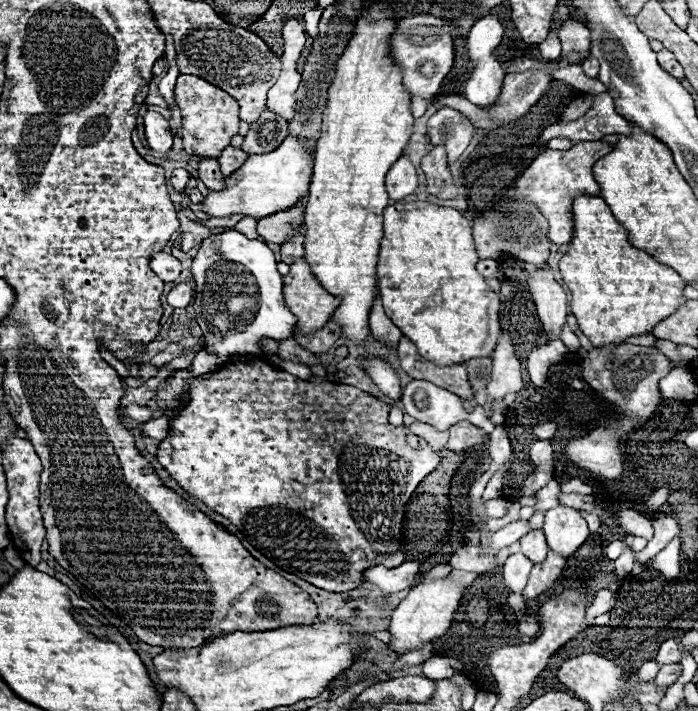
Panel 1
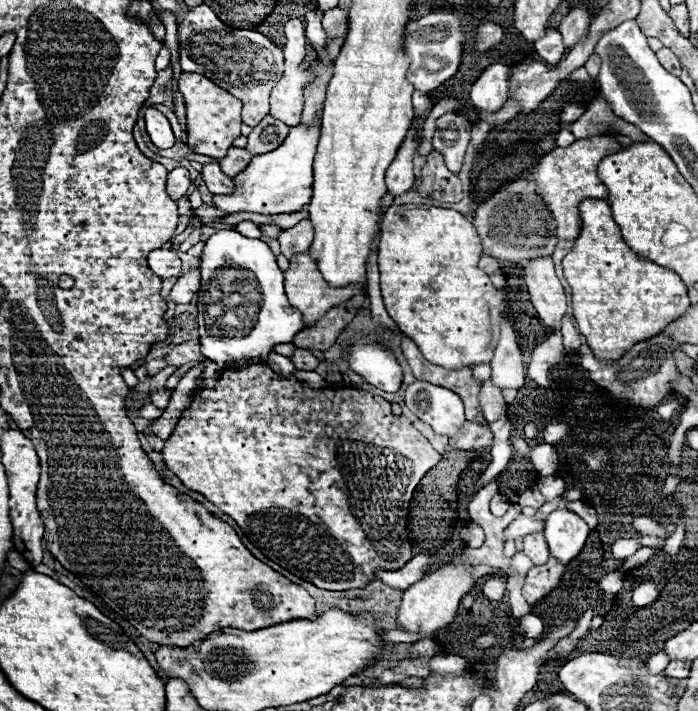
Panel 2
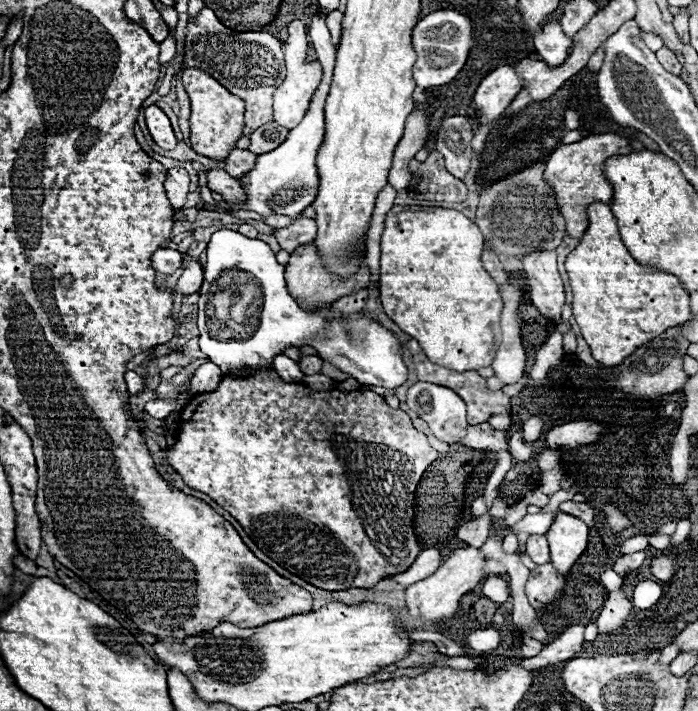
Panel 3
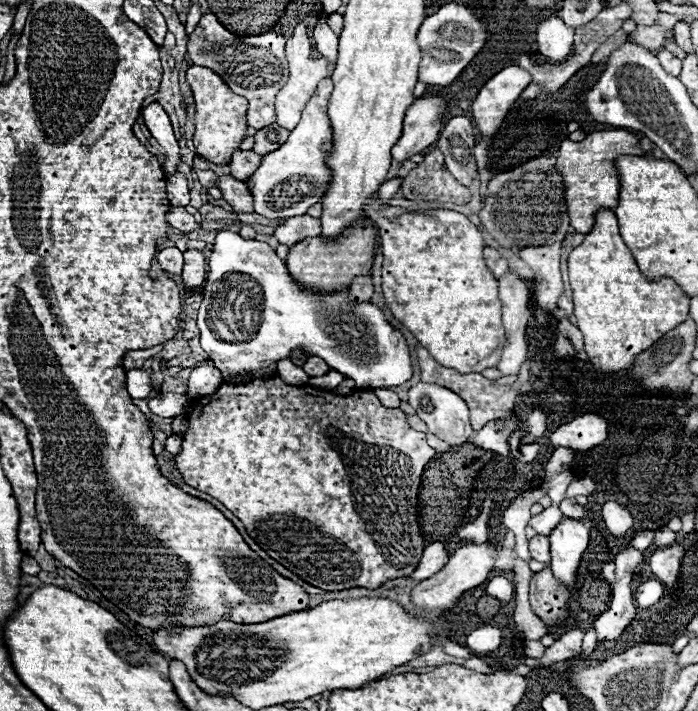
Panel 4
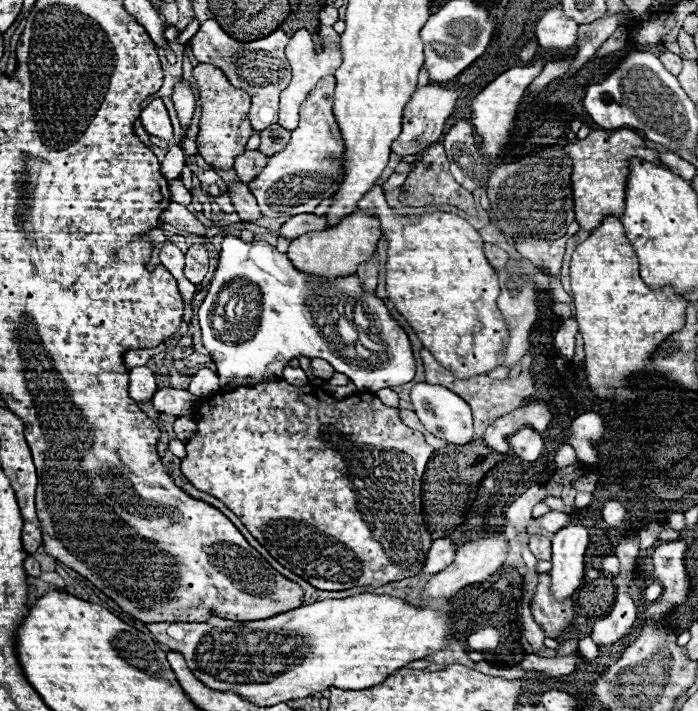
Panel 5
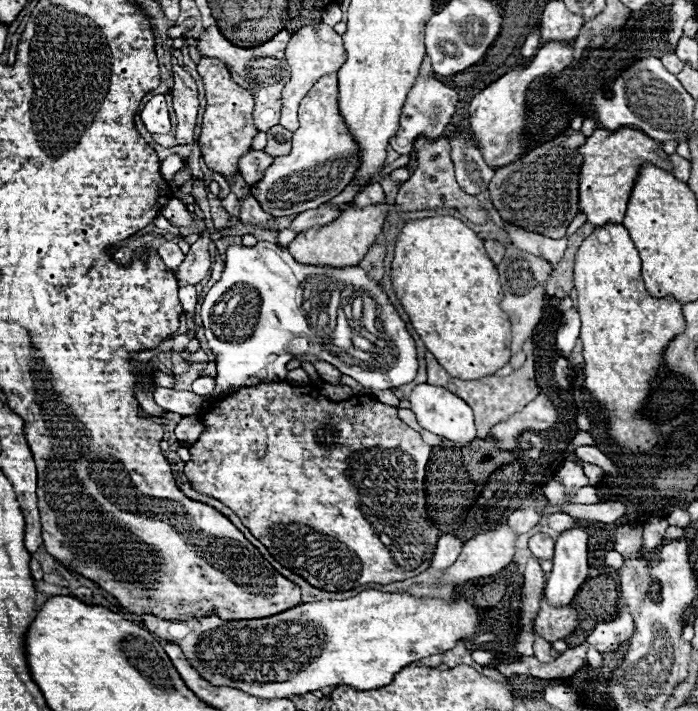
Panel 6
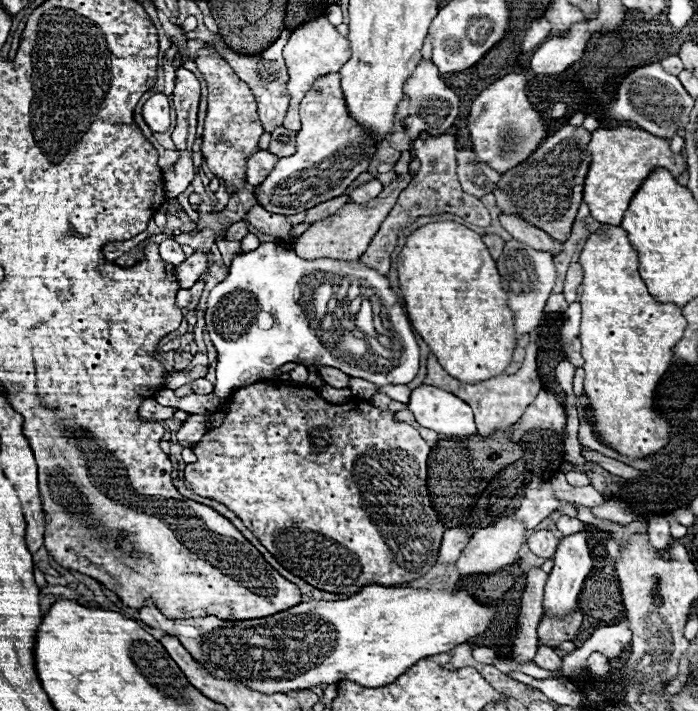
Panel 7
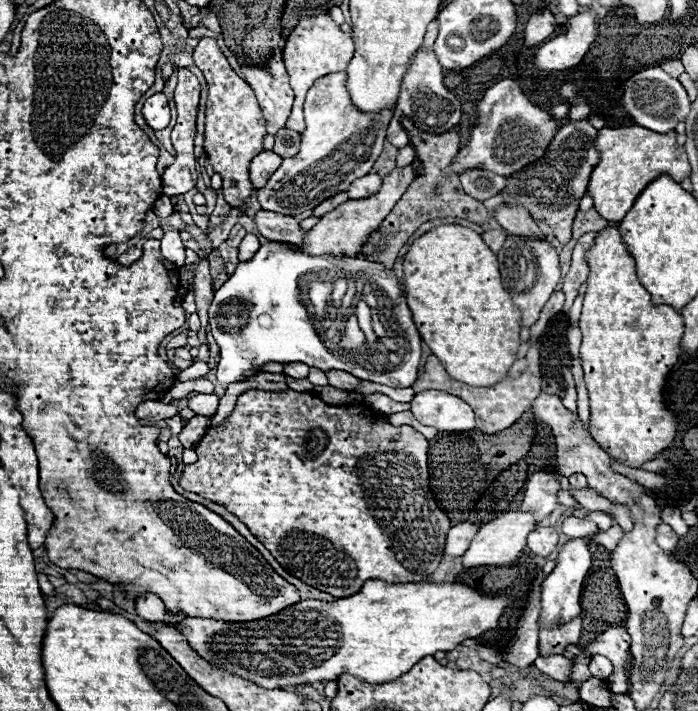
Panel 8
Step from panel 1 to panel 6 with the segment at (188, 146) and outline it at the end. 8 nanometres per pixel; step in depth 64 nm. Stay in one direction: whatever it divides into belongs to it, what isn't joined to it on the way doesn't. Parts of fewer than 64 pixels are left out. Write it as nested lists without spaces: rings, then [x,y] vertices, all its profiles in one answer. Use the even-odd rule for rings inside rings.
[[[202,56],[198,62],[198,72],[206,90],[206,112],[202,120],[202,134],[198,138],[202,158],[212,172],[218,172],[230,180],[238,174],[238,156],[242,156],[242,152],[250,152],[252,140],[260,132],[252,120],[254,96],[232,80],[222,60]]]

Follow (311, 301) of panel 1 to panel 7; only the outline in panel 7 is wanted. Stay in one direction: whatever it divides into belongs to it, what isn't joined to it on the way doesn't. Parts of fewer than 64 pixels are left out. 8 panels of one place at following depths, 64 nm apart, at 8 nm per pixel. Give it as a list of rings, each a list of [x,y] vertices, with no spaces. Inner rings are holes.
[[[396,174],[394,180],[384,186],[384,190],[380,192],[380,196],[376,196],[374,200],[366,202],[366,204],[356,204],[356,202],[348,202],[344,204],[334,216],[330,218],[324,218],[320,222],[314,222],[302,236],[296,238],[294,242],[294,252],[300,256],[300,258],[306,258],[306,260],[314,260],[314,258],[334,258],[334,260],[358,260],[368,244],[372,242],[374,234],[378,232],[380,224],[384,222],[384,218],[388,216],[388,212],[392,210],[392,206],[396,204],[402,188],[406,188],[406,184],[410,184],[412,176],[406,174],[406,176],[400,176]]]

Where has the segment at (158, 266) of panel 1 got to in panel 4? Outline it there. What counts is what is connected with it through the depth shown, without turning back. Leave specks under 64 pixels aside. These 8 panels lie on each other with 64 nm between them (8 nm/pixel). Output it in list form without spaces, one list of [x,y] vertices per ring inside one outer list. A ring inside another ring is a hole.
[[[168,246],[168,248],[160,250],[160,252],[158,252],[158,262],[160,262],[162,270],[181,276],[184,259],[183,253],[180,252],[176,246]]]

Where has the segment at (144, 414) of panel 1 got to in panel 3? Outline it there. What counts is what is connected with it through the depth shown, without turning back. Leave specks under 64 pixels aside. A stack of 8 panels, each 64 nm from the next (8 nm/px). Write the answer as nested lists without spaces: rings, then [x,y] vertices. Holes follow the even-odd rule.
[[[152,400],[152,402],[148,402],[146,406],[144,406],[144,412],[148,414],[148,416],[154,416],[154,418],[160,418],[160,420],[164,420],[168,414],[172,414],[172,412],[176,412],[180,408],[180,404],[176,402],[176,400]]]

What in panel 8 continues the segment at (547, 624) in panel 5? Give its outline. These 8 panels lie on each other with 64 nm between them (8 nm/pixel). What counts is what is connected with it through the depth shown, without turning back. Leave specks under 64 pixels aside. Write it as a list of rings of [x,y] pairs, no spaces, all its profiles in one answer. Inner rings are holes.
[[[574,618],[558,628],[540,630],[540,656],[562,654],[570,644],[578,644],[582,632],[582,620]]]

